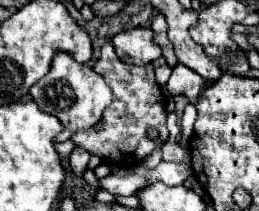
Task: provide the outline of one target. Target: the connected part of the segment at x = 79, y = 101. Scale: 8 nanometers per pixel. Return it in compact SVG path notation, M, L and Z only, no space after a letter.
M57 53L51 71L31 87L31 95L45 113L55 115L63 123L63 131L55 137L55 141L71 139L75 131L93 127L113 101L113 91L107 81L95 73L93 67L77 63L69 53Z

